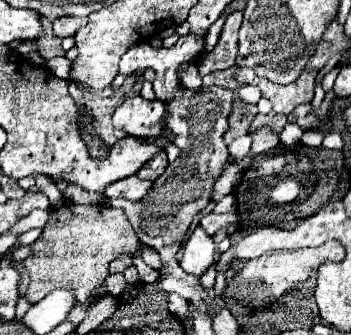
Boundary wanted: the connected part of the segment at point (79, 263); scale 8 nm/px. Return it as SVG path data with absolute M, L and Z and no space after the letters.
M71 202L59 208L49 208L49 222L45 224L43 234L31 244L31 256L21 262L21 268L29 274L29 288L25 298L35 304L55 288L67 286L75 294L75 306L89 304L99 286L103 286L105 278L109 276L109 262L121 254L133 256L135 252L141 252L148 266L161 269L161 256L137 238L123 210Z

